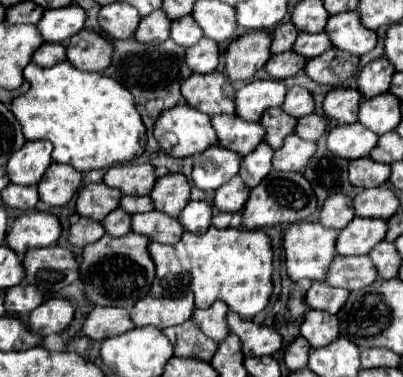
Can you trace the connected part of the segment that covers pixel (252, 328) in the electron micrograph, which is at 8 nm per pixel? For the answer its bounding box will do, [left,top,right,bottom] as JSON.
[227,314,283,356]

